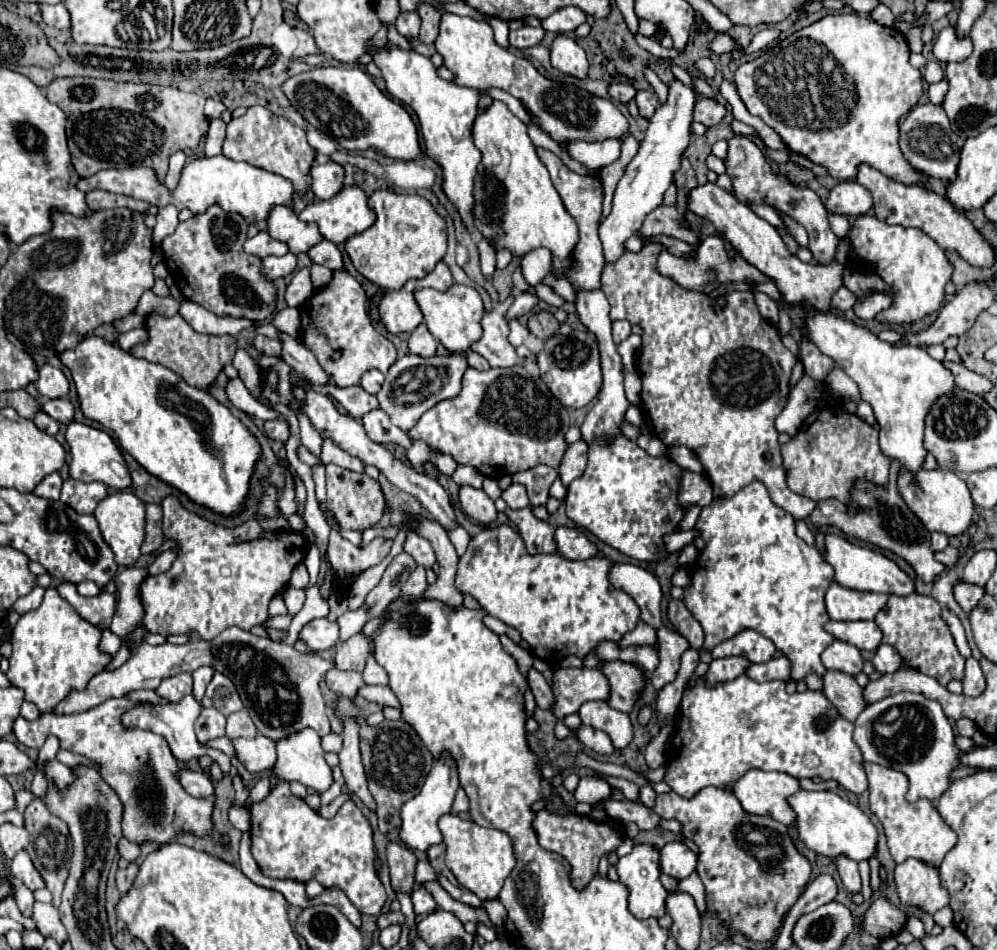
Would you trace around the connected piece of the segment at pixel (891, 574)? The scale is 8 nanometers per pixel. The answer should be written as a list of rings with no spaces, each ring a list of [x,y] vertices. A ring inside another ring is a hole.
[[[827,534],[825,542],[827,542],[825,560],[835,568],[835,580],[841,586],[853,588],[853,590],[895,594],[895,596],[909,596],[909,594],[915,592],[915,580],[909,574],[905,574],[893,560],[883,556],[881,552],[851,544],[849,540],[845,540],[845,538],[837,536],[837,534]]]

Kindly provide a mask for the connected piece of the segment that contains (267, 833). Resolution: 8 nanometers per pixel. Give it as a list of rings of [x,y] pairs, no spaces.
[[[281,780],[261,802],[255,802],[249,806],[251,812],[251,854],[257,860],[261,872],[269,878],[291,878],[297,882],[309,882],[317,880],[325,888],[339,888],[345,892],[345,896],[351,900],[351,904],[361,914],[373,914],[379,916],[381,908],[387,900],[385,888],[375,872],[373,860],[375,860],[375,848],[373,848],[373,828],[369,820],[363,816],[363,812],[357,808],[353,800],[345,802],[337,816],[323,818],[317,810],[313,810],[305,800],[297,798],[289,790],[289,782]]]

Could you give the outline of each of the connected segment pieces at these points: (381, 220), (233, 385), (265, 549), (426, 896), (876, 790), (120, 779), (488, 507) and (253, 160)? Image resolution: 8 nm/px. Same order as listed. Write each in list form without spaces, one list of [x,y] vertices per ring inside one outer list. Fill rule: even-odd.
[[[377,190],[369,198],[369,208],[377,214],[375,224],[345,242],[345,252],[361,276],[393,292],[401,290],[407,280],[425,278],[433,266],[443,260],[447,252],[445,220],[435,212],[429,200],[417,194]]]
[[[233,378],[233,380],[227,380],[225,384],[225,394],[227,398],[231,400],[233,406],[237,406],[239,410],[255,416],[255,418],[261,418],[261,420],[287,420],[283,414],[279,414],[277,410],[273,408],[267,408],[265,404],[261,404],[259,400],[255,400],[249,390],[245,388],[243,380],[241,378]]]
[[[173,494],[163,498],[161,508],[163,534],[165,540],[175,542],[177,558],[167,572],[147,576],[141,584],[145,610],[141,622],[149,632],[169,636],[195,630],[203,640],[213,640],[227,626],[251,630],[269,618],[269,602],[289,586],[295,566],[309,552],[309,542],[301,532],[267,532],[255,518],[233,528],[217,526],[189,512]],[[173,578],[177,578],[177,584],[171,582]]]
[[[421,888],[421,890],[413,892],[413,894],[411,894],[411,900],[413,900],[415,914],[429,914],[429,912],[433,912],[433,910],[437,908],[437,904],[435,904],[433,896],[431,896],[425,888]]]
[[[865,764],[865,772],[869,778],[869,804],[885,828],[893,860],[903,862],[907,858],[917,858],[931,866],[939,866],[943,856],[957,844],[957,834],[945,824],[933,802],[927,798],[909,802],[905,798],[909,790],[909,778],[905,778],[905,774],[899,770],[879,764]]]
[[[113,698],[77,716],[39,716],[37,720],[17,718],[13,732],[17,740],[29,748],[41,748],[49,734],[61,740],[61,748],[85,756],[101,768],[105,782],[117,792],[123,802],[123,836],[139,846],[167,844],[179,834],[195,834],[199,838],[213,832],[213,798],[197,800],[179,782],[179,764],[173,758],[163,736],[141,728],[127,728],[121,718],[131,708],[143,702],[129,698]]]
[[[461,486],[459,500],[469,518],[473,518],[479,524],[493,524],[497,520],[497,508],[495,502],[483,492],[475,490],[471,486]]]
[[[251,106],[243,116],[233,118],[227,124],[223,154],[231,160],[243,160],[251,166],[283,176],[293,184],[297,194],[307,194],[311,190],[311,166],[315,162],[317,150],[309,146],[305,130],[301,126],[289,122],[283,116],[273,114],[265,106]]]

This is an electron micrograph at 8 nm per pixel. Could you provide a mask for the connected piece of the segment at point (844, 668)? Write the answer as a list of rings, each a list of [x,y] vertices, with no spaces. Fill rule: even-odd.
[[[833,640],[821,654],[821,660],[825,664],[825,668],[829,670],[841,670],[845,674],[857,674],[861,672],[863,666],[863,658],[861,652],[853,646],[847,644],[843,640]]]

